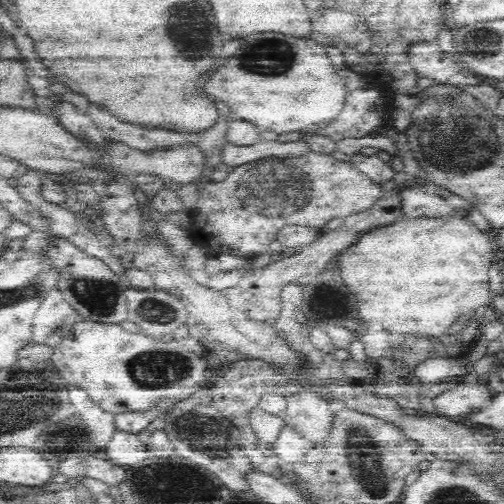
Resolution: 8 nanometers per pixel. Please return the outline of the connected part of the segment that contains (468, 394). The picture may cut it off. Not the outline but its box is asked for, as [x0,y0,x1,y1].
[433,386,492,418]

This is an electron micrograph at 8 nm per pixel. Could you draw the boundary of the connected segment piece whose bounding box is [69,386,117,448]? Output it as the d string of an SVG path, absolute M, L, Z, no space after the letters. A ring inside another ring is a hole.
M74 386L69 388L70 401L74 404L76 414L81 417L84 424L88 426L92 442L96 448L106 446L117 428L115 425L115 414L102 410L88 396L85 390Z

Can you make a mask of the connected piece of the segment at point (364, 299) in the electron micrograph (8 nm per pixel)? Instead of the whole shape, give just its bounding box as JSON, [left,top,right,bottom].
[337,217,495,336]

